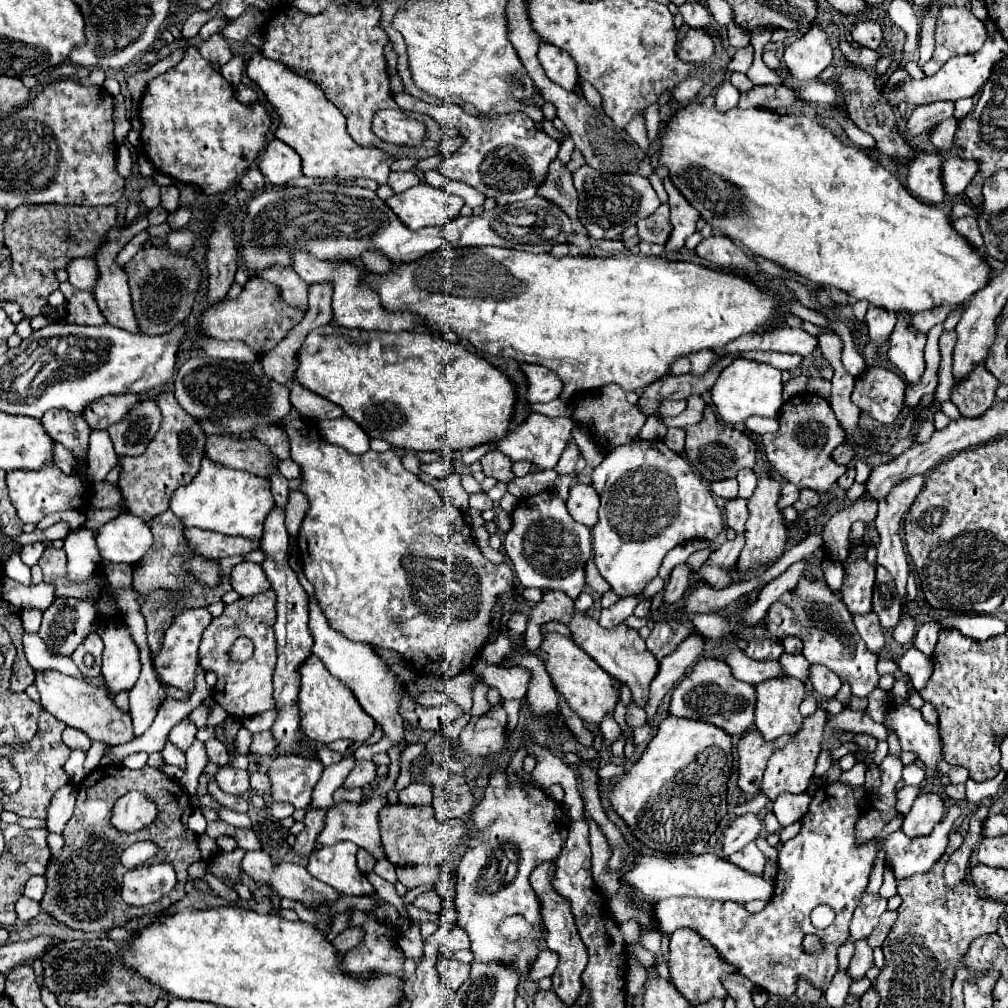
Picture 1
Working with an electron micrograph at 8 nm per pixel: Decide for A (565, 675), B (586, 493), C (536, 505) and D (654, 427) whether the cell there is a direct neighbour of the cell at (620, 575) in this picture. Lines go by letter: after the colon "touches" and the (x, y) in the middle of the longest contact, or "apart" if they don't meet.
A: apart
B: touches (598, 506)
C: touches (591, 543)
D: touches (650, 439)

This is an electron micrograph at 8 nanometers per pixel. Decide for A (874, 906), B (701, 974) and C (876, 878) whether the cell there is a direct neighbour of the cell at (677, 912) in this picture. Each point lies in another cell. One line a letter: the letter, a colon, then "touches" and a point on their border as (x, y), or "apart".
A: touches (853, 913)
B: touches (710, 943)
C: touches (872, 868)

